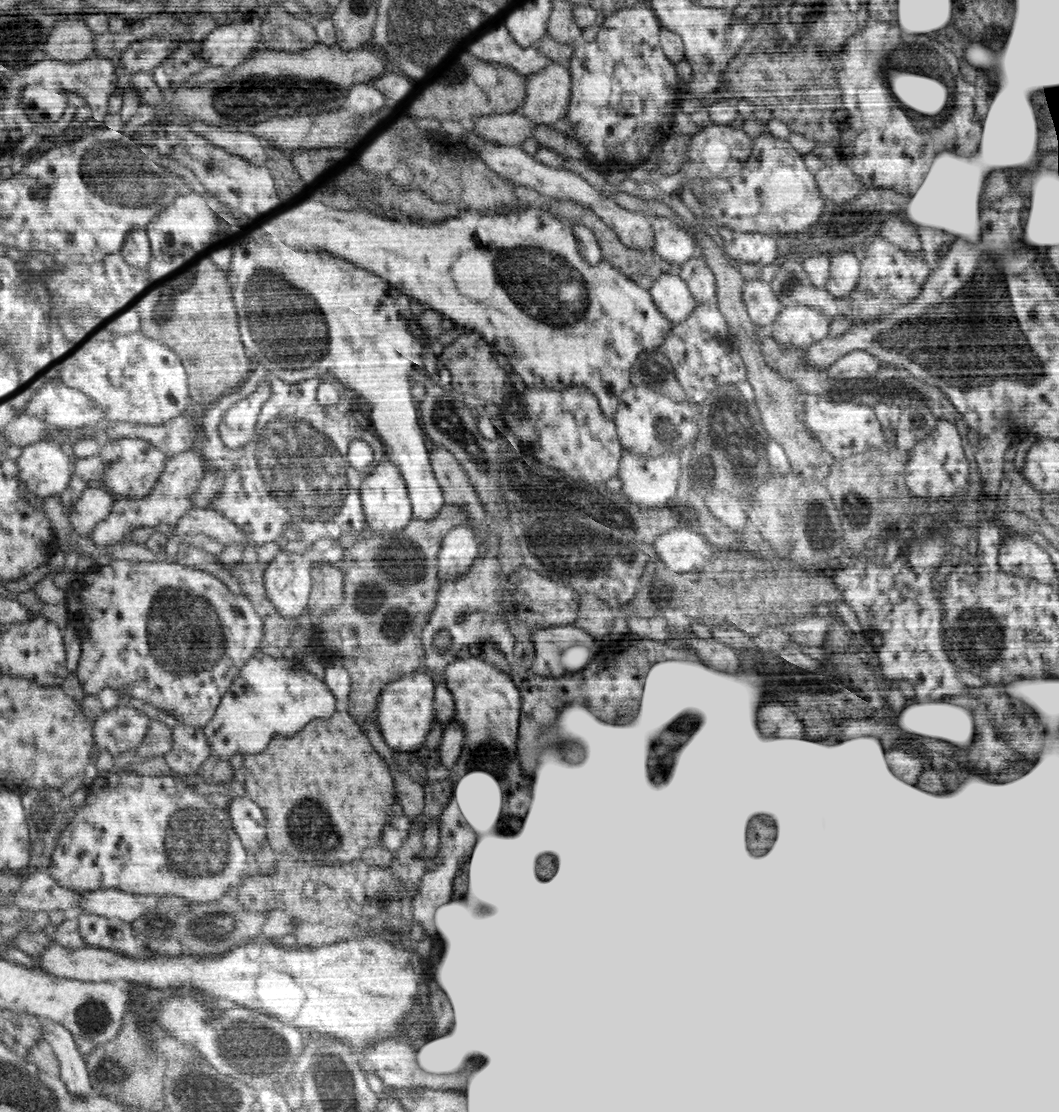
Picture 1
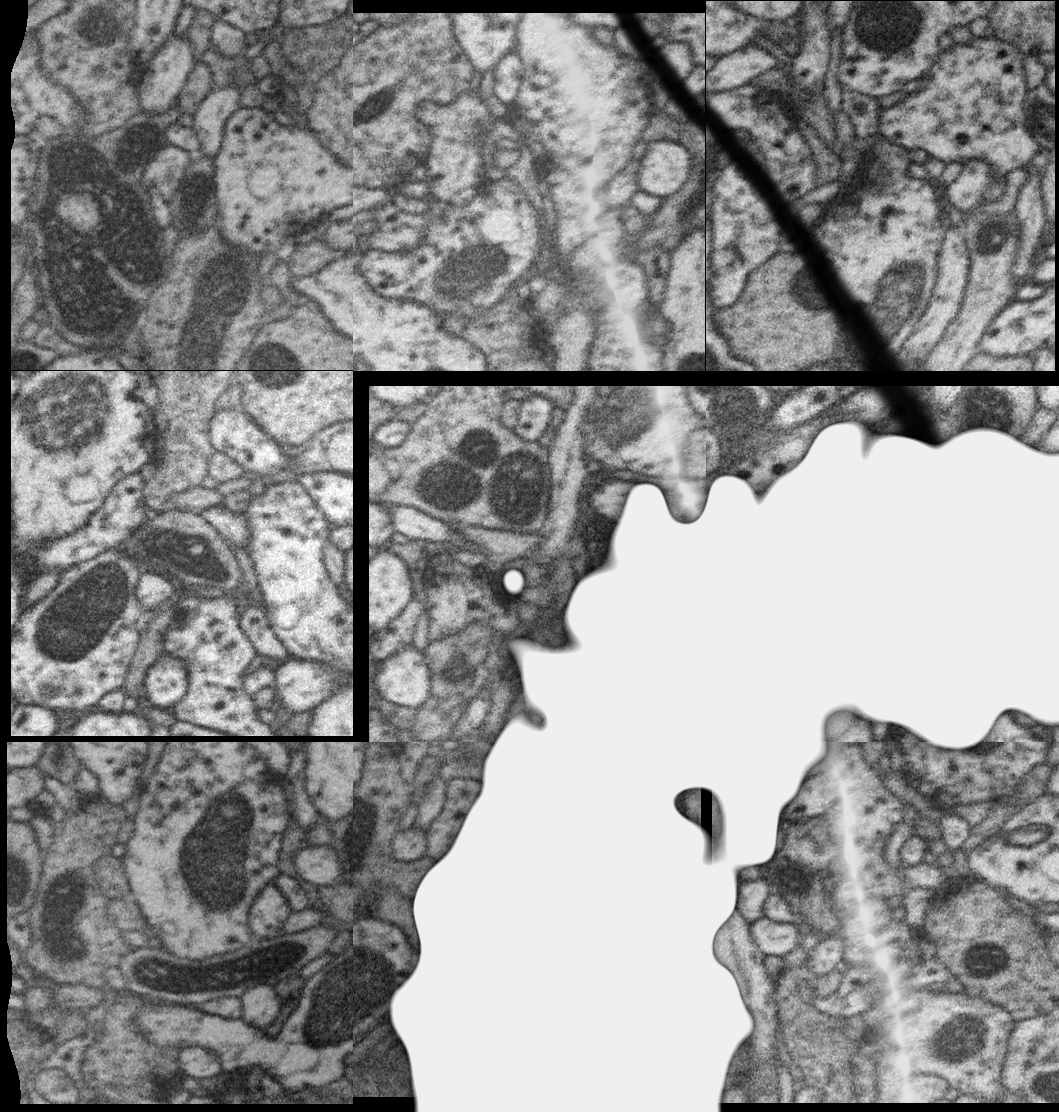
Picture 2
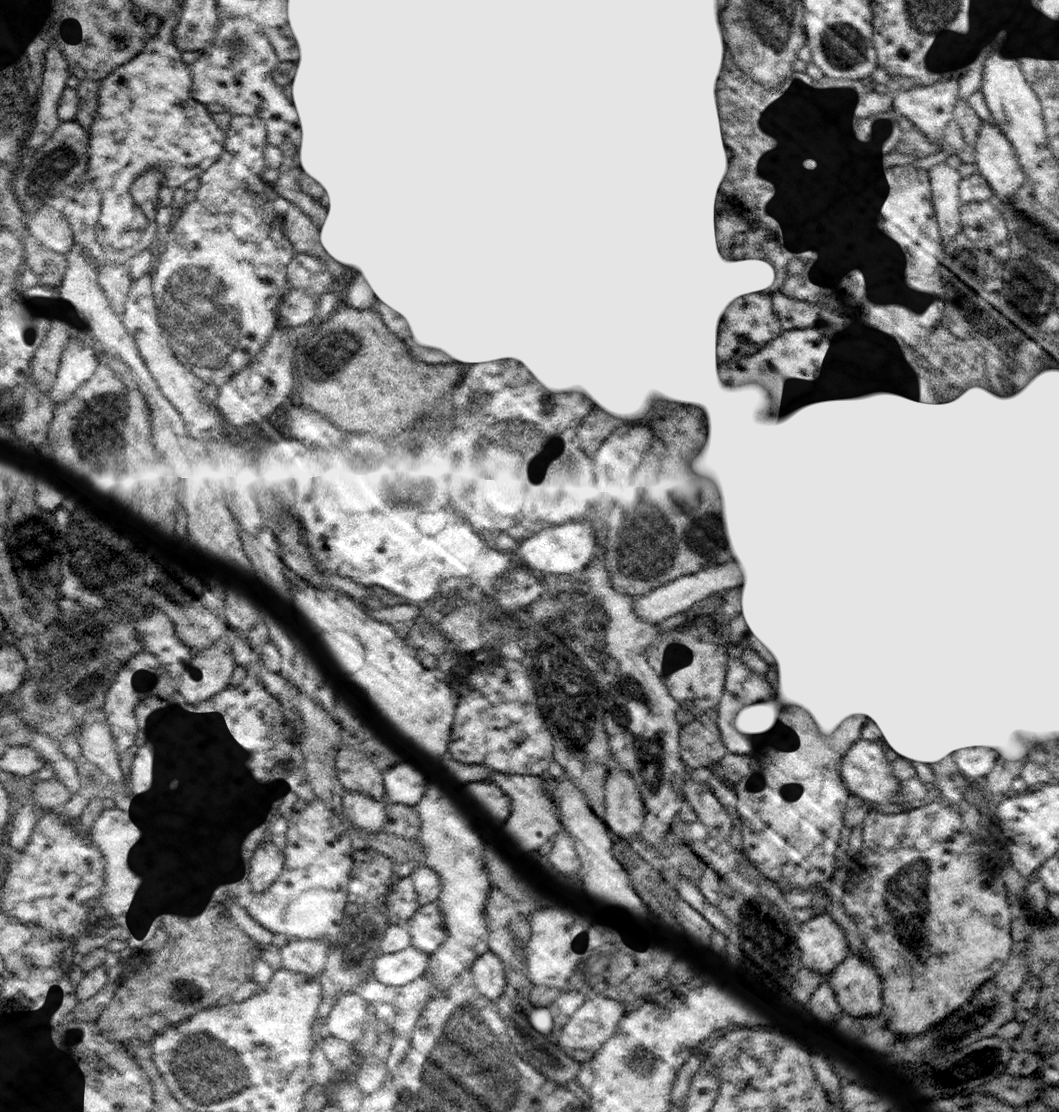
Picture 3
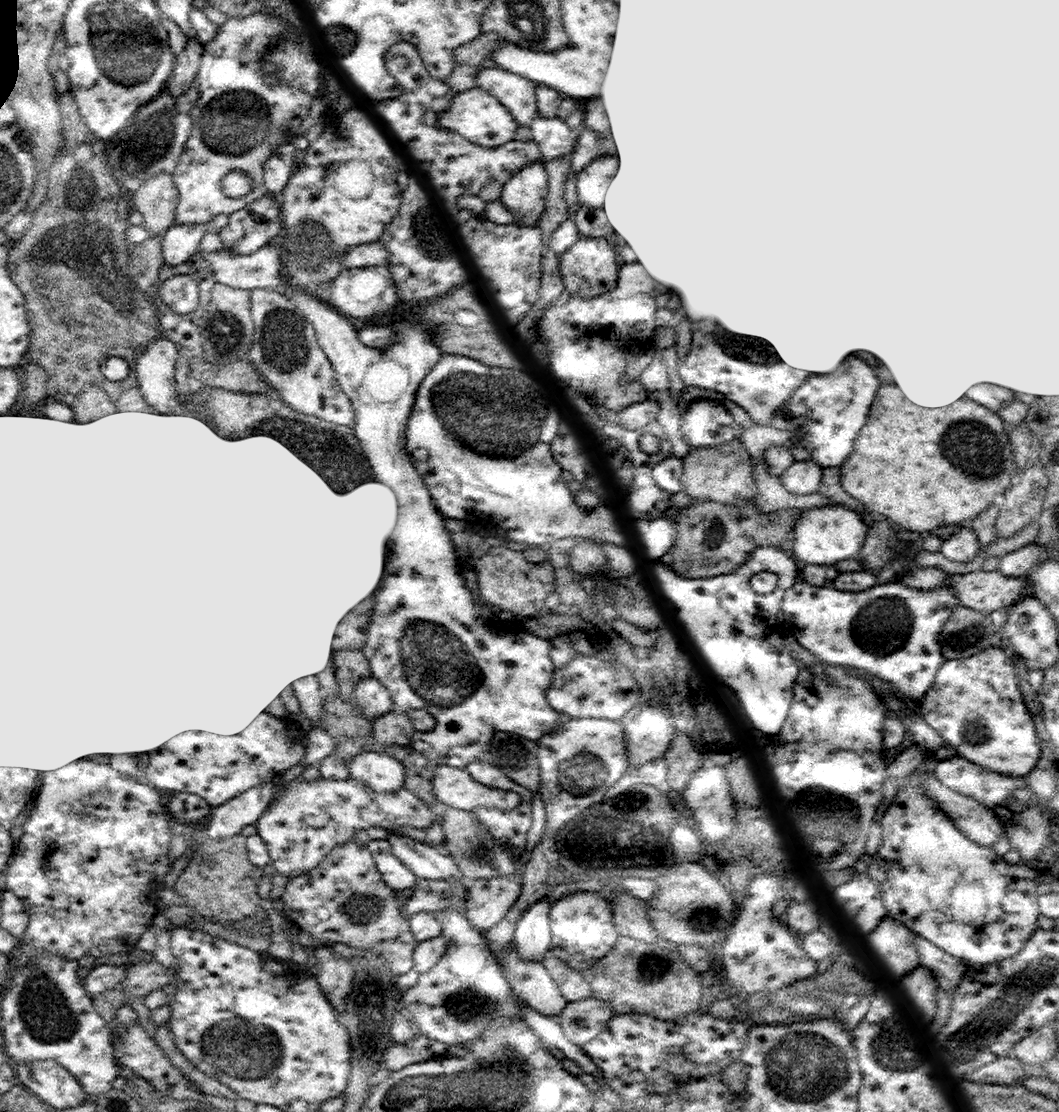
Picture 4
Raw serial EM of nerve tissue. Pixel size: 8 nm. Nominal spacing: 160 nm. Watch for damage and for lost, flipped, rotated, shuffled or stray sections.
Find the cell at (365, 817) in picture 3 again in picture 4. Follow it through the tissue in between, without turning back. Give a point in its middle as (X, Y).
(377, 770)

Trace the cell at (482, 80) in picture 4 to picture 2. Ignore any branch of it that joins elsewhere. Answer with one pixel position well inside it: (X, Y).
(739, 69)

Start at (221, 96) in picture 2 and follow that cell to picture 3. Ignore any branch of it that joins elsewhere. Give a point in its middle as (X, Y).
(944, 181)

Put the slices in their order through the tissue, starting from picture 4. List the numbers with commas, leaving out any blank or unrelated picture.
4, 1, 3, 2

